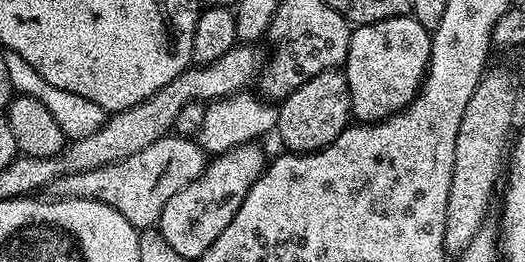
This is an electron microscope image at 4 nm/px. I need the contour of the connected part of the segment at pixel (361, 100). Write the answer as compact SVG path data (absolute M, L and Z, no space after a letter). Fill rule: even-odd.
M411 16L392 17L376 21L370 25L358 25L353 29L349 54L343 66L347 87L350 88L350 107L352 116L361 123L372 123L382 121L390 117L400 109L406 109L412 105L413 98L421 89L421 83L425 79L425 68L429 66L431 55L431 33L422 27L417 20Z

